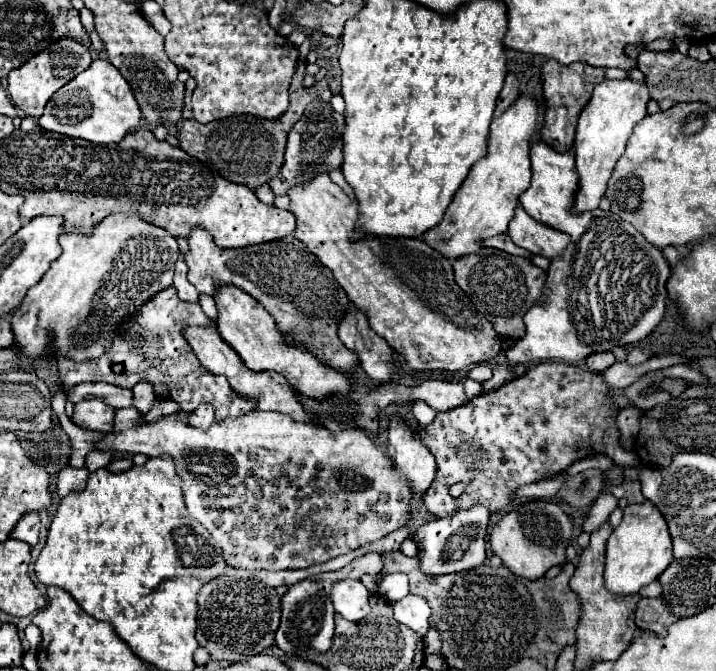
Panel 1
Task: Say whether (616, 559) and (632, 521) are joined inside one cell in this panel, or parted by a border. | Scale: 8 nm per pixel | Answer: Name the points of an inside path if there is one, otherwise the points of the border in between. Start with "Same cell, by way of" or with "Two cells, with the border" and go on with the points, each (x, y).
Same cell, by way of (632, 545)

